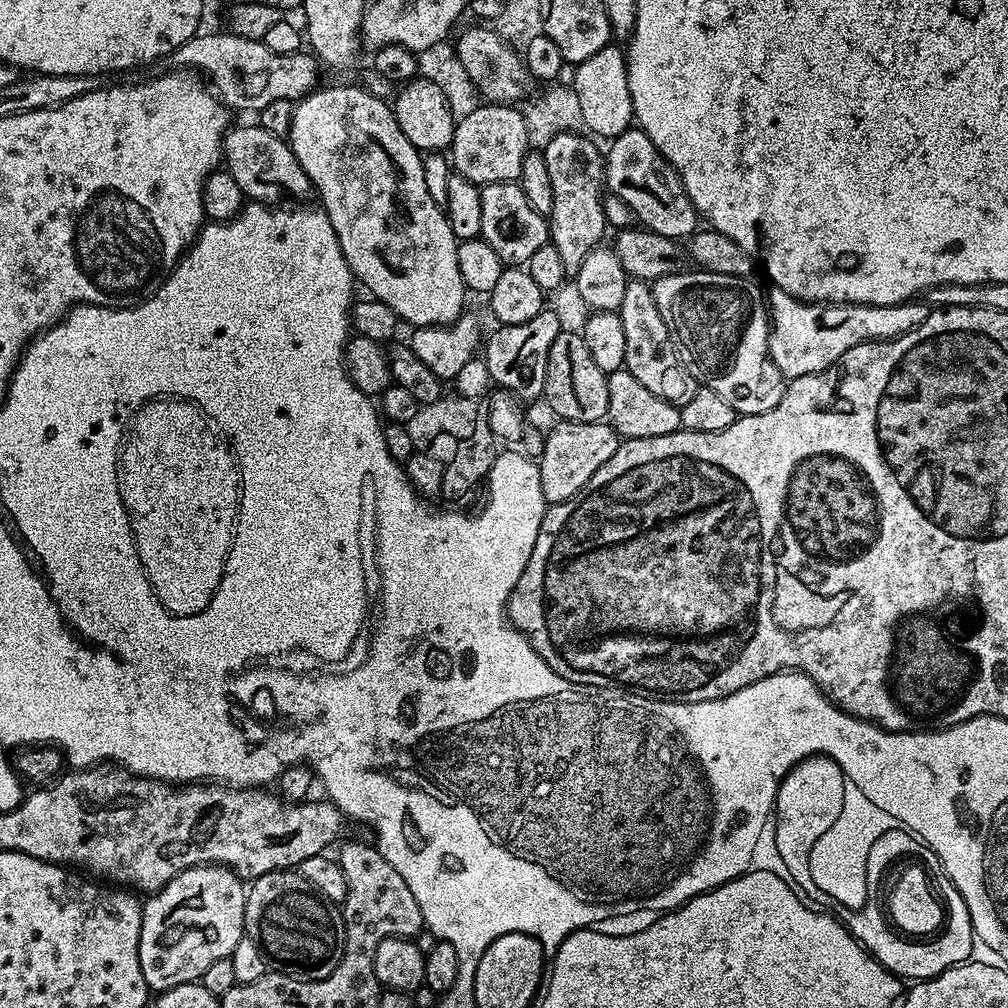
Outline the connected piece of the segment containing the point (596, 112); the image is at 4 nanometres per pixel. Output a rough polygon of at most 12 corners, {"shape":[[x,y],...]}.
{"shape":[[616,44],[576,67],[583,127],[599,139],[634,117],[627,57]]}

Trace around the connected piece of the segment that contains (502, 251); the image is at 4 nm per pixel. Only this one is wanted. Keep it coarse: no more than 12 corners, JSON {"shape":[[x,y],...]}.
{"shape":[[516,182],[481,187],[485,240],[506,266],[549,243]]}

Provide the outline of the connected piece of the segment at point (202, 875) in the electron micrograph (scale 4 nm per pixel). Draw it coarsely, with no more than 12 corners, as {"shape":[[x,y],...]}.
{"shape":[[199,864],[143,901],[138,958],[159,994],[246,933],[245,881]]}

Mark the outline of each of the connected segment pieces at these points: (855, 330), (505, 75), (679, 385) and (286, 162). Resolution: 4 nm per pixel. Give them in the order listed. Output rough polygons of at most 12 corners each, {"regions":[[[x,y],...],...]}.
{"regions":[[[766,292],[788,380],[926,322],[927,303],[809,304]],[[492,26],[454,45],[485,101],[520,102],[534,77]],[[629,279],[624,367],[680,409],[698,387],[658,314],[652,284]],[[229,127],[222,160],[249,201],[313,191],[287,139]]]}

